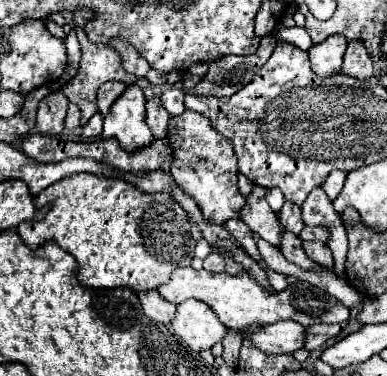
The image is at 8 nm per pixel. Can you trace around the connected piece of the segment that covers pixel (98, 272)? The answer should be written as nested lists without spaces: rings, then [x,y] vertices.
[[[74,174],[74,176],[62,178],[56,184],[52,184],[50,188],[46,188],[42,194],[36,196],[36,200],[38,200],[38,208],[50,206],[50,210],[46,212],[46,216],[42,220],[38,220],[36,224],[32,224],[32,232],[30,232],[30,222],[20,224],[18,226],[20,238],[24,240],[24,244],[28,244],[28,248],[30,246],[40,248],[46,242],[56,242],[60,248],[64,248],[66,252],[70,252],[76,258],[76,262],[78,262],[78,282],[84,288],[94,288],[94,290],[98,290],[98,288],[130,288],[134,292],[154,290],[160,284],[166,284],[170,280],[170,272],[174,268],[178,268],[178,266],[190,266],[192,264],[192,258],[194,258],[194,240],[192,240],[192,234],[190,234],[190,220],[188,220],[186,212],[182,212],[182,206],[176,200],[170,200],[168,194],[146,194],[146,192],[140,192],[138,188],[134,188],[132,184],[128,184],[122,178],[104,178],[104,176],[94,176],[94,174]]]

